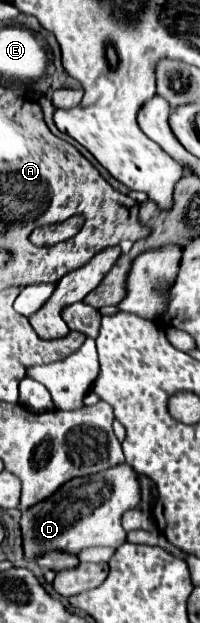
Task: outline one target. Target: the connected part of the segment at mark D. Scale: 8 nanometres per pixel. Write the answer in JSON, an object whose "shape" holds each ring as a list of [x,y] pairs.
{"shape":[[[118,464],[96,476],[74,478],[64,484],[54,496],[36,504],[36,508],[22,512],[22,536],[26,558],[36,558],[38,554],[50,550],[62,550],[78,554],[88,546],[112,546],[118,548],[126,542],[126,530],[122,528],[122,514],[126,510],[140,508],[142,492],[138,474],[130,464]]]}

